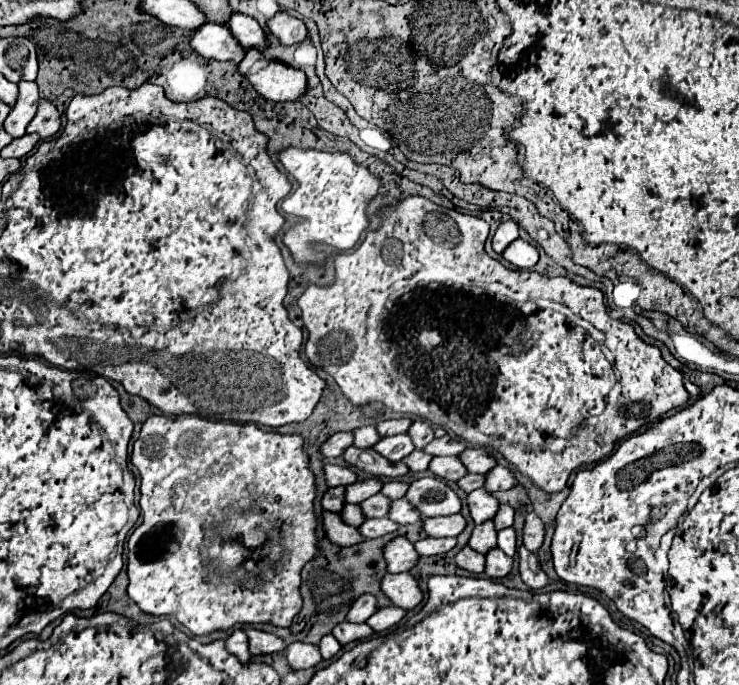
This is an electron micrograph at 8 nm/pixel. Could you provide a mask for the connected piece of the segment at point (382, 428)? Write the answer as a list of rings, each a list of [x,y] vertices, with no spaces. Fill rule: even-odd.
[[[402,417],[402,419],[392,419],[392,421],[380,421],[380,423],[376,425],[376,429],[378,429],[378,433],[380,433],[382,437],[386,437],[386,435],[406,433],[406,429],[410,429],[410,425],[412,425],[412,419]]]

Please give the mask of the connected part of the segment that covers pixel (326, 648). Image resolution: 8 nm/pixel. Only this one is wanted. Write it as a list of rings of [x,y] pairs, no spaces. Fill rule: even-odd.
[[[326,635],[322,641],[320,641],[320,653],[322,653],[322,659],[334,659],[336,653],[342,649],[342,645],[336,641],[334,635]]]

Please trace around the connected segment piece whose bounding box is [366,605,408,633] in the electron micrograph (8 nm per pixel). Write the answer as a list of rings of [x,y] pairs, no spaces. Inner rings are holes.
[[[390,605],[390,607],[378,609],[366,623],[368,623],[374,631],[382,633],[382,631],[388,631],[388,629],[392,629],[394,625],[398,625],[398,623],[406,617],[406,613],[408,613],[406,609],[400,609],[400,607]]]

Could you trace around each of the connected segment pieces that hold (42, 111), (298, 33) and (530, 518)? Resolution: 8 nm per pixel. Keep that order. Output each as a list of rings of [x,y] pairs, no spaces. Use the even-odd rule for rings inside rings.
[[[40,101],[36,117],[28,125],[28,133],[38,133],[46,141],[60,131],[60,125],[62,121],[60,121],[60,113],[56,105],[50,101]]]
[[[278,11],[272,19],[268,19],[268,29],[272,35],[276,35],[282,41],[282,45],[302,43],[308,35],[306,25],[298,17],[286,11]]]
[[[536,513],[526,515],[526,525],[524,525],[524,545],[530,551],[538,551],[544,543],[544,523]]]

